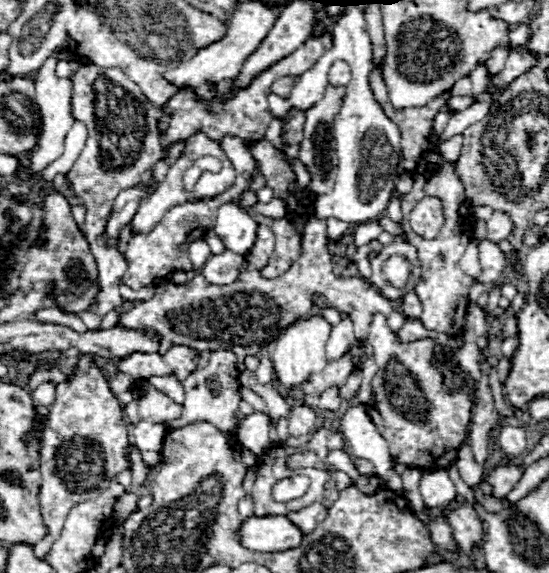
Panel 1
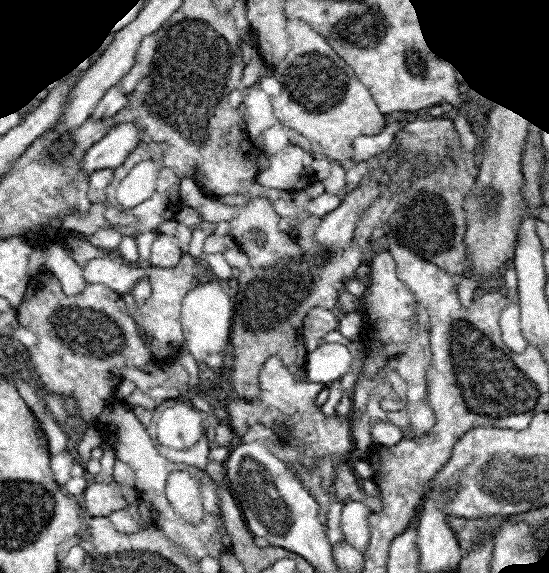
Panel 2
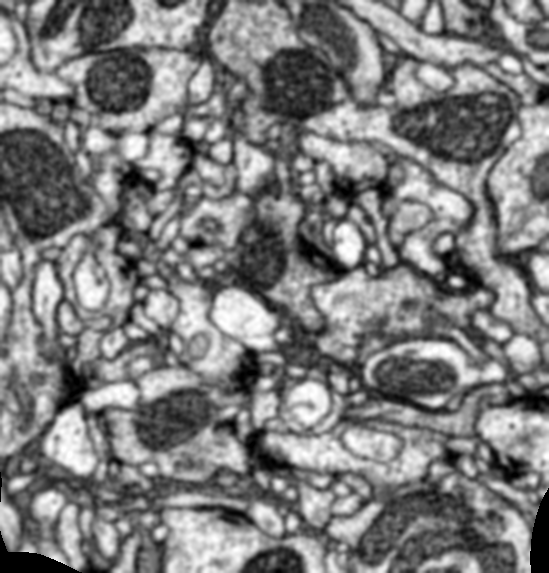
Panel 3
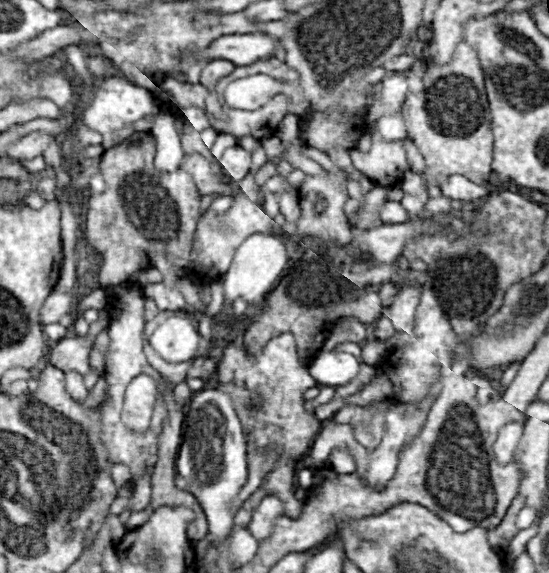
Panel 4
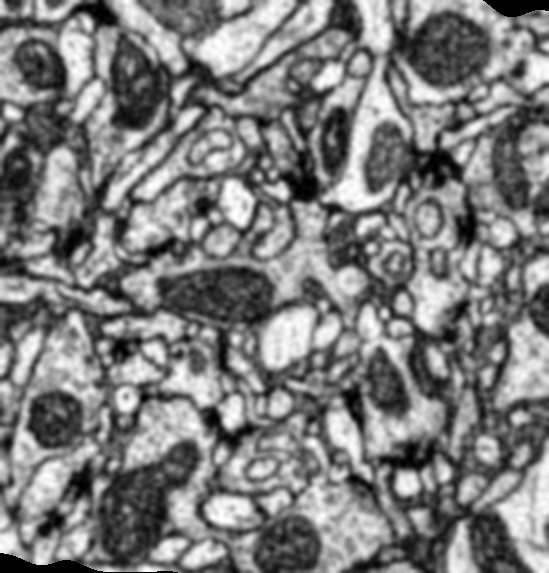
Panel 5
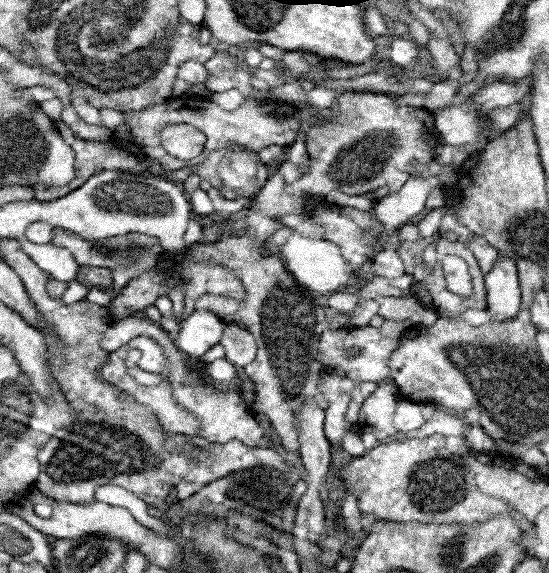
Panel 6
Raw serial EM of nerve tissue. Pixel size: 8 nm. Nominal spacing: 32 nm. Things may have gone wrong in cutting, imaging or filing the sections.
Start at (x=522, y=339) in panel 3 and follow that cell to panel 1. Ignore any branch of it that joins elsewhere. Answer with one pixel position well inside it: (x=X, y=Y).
(x=339, y=70)

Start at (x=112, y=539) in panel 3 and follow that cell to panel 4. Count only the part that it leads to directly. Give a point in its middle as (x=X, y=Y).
(x=30, y=145)

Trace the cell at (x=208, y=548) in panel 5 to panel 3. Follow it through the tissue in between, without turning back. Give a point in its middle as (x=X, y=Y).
(x=10, y=272)

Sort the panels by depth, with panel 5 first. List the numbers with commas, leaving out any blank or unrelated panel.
5, 1, 6, 2, 4, 3

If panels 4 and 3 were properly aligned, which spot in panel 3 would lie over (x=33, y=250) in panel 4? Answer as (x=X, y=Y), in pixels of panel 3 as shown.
(x=209, y=537)

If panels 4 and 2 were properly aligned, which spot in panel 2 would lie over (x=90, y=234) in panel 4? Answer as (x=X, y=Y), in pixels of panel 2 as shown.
(x=50, y=387)

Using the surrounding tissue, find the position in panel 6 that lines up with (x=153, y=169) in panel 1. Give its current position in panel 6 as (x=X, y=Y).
(x=140, y=417)

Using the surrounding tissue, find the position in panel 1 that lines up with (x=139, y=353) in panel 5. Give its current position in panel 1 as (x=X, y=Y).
(x=154, y=388)

